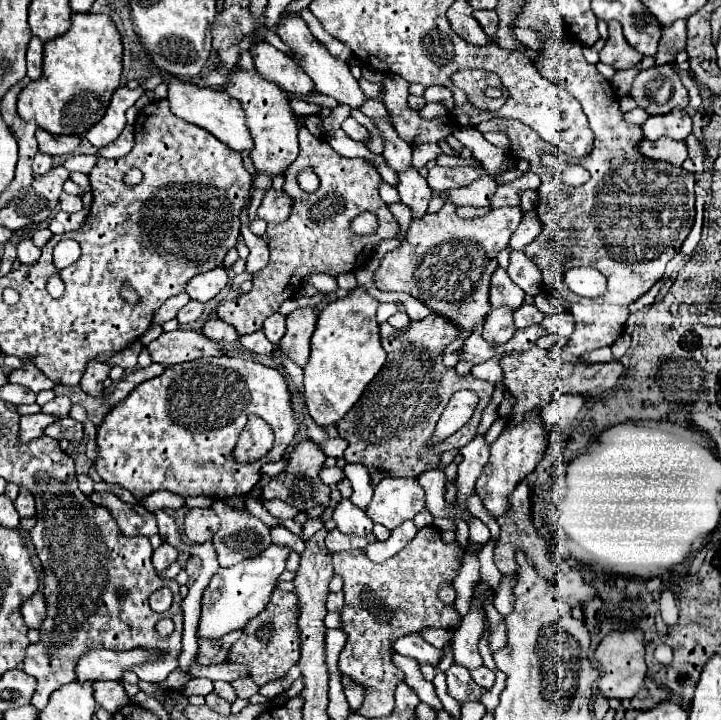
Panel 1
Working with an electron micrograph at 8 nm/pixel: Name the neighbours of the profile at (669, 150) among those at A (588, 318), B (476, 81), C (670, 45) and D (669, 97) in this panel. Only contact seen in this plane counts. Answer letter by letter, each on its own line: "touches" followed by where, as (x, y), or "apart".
A: touches (654, 159)
B: apart
C: apart
D: apart

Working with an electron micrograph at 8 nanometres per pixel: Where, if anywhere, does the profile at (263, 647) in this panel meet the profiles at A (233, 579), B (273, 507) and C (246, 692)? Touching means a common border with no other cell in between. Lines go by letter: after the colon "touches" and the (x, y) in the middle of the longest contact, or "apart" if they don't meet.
A: touches (262, 609)
B: apart
C: touches (253, 680)

